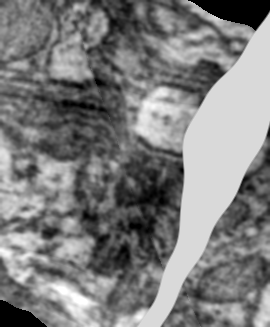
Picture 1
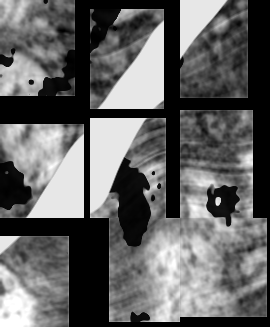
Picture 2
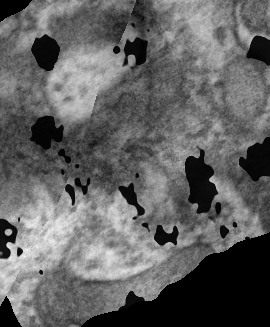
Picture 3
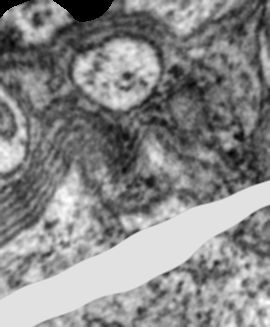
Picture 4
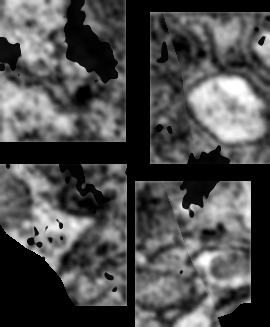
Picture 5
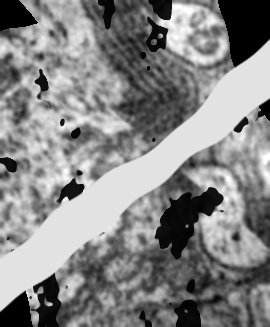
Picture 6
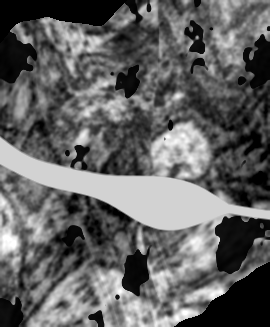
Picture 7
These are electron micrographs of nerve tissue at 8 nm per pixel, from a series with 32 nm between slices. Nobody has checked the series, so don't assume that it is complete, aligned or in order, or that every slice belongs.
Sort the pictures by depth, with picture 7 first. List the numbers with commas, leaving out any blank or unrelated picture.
7, 5, 1, 3, 2, 6, 4

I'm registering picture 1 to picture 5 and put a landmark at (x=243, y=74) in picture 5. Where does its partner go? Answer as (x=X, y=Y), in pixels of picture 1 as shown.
(x=158, y=87)

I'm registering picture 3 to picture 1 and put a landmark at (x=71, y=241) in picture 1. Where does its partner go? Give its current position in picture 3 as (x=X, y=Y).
(x=112, y=212)

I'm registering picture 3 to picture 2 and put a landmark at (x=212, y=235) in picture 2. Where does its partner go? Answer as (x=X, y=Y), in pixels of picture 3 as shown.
(x=99, y=209)

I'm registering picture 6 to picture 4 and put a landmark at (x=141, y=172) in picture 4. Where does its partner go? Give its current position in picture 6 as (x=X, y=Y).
(x=157, y=210)

